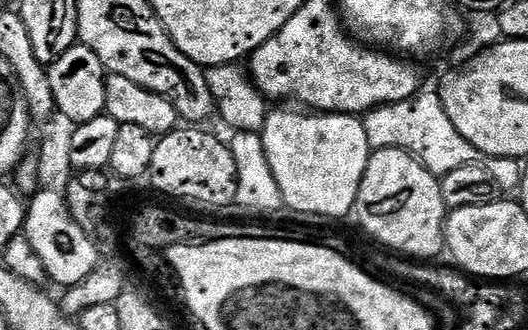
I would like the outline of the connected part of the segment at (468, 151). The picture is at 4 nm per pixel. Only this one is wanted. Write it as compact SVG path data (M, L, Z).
M420 93L412 99L375 107L362 116L362 120L365 125L365 137L369 137L372 151L390 147L407 151L436 177L453 173L453 169L461 169L470 163L480 162L479 151L469 141L465 141L461 133L457 133L457 125L449 121L449 113L445 113L438 94Z

